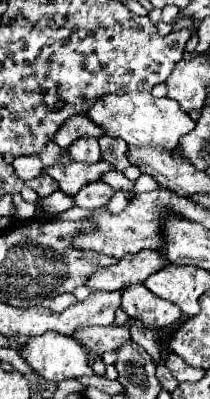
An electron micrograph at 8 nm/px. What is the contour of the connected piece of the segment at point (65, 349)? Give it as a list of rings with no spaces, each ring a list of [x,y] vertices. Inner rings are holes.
[[[45,333],[19,349],[25,361],[47,381],[65,381],[71,377],[93,375],[87,353],[71,339],[59,333]]]

